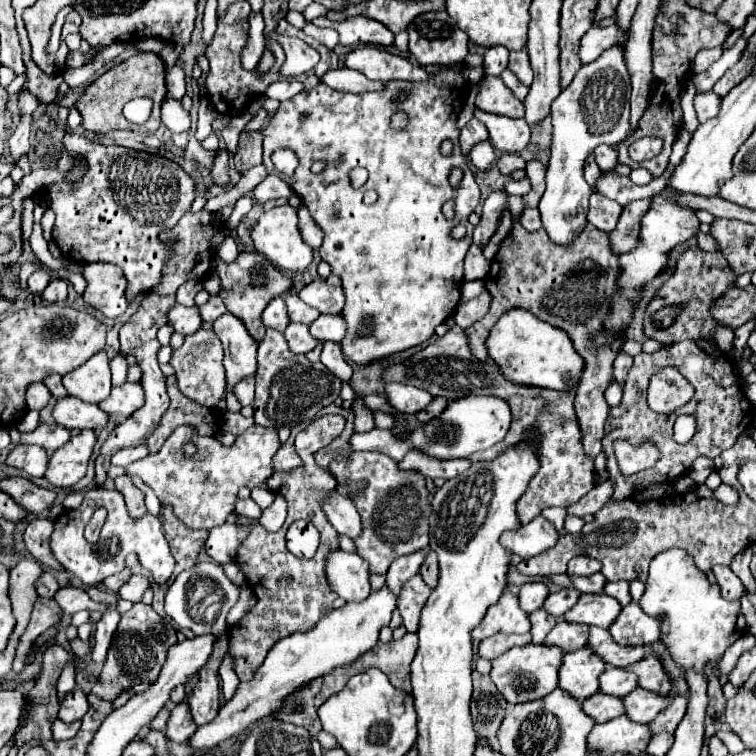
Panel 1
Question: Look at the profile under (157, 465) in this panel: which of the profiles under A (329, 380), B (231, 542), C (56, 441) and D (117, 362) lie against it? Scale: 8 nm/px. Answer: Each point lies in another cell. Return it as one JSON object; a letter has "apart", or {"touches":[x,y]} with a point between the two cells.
{"A":{"touches":[265,426]},"B":{"touches":[216,526]},"C":"apart","D":"apart"}

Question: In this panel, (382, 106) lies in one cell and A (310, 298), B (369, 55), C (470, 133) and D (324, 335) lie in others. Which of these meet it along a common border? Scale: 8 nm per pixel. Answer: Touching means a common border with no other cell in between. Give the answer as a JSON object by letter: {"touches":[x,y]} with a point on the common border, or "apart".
{"A":{"touches":[342,289]},"B":{"touches":[408,81]},"C":{"touches":[460,146]},"D":{"touches":[345,329]}}

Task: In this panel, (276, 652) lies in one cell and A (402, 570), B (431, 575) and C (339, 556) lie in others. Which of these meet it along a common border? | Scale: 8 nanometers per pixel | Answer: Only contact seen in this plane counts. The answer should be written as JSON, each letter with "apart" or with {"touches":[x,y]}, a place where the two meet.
{"A":{"touches":[390,590]},"B":"apart","C":{"touches":[360,600]}}

